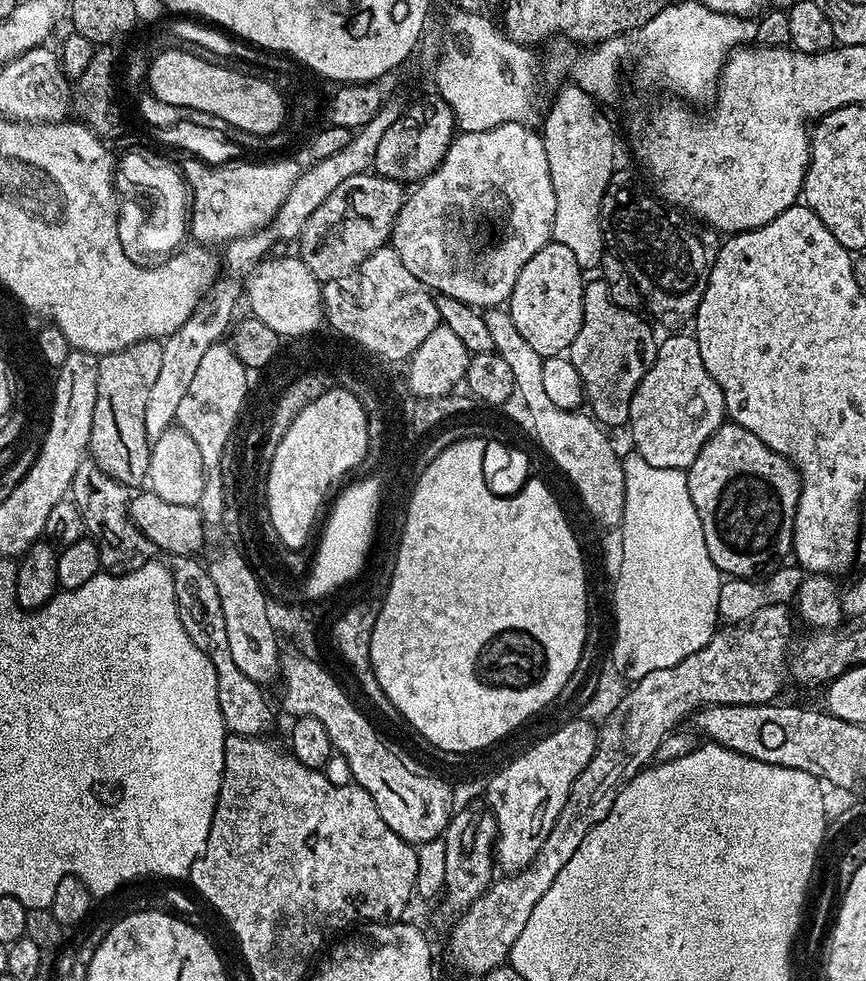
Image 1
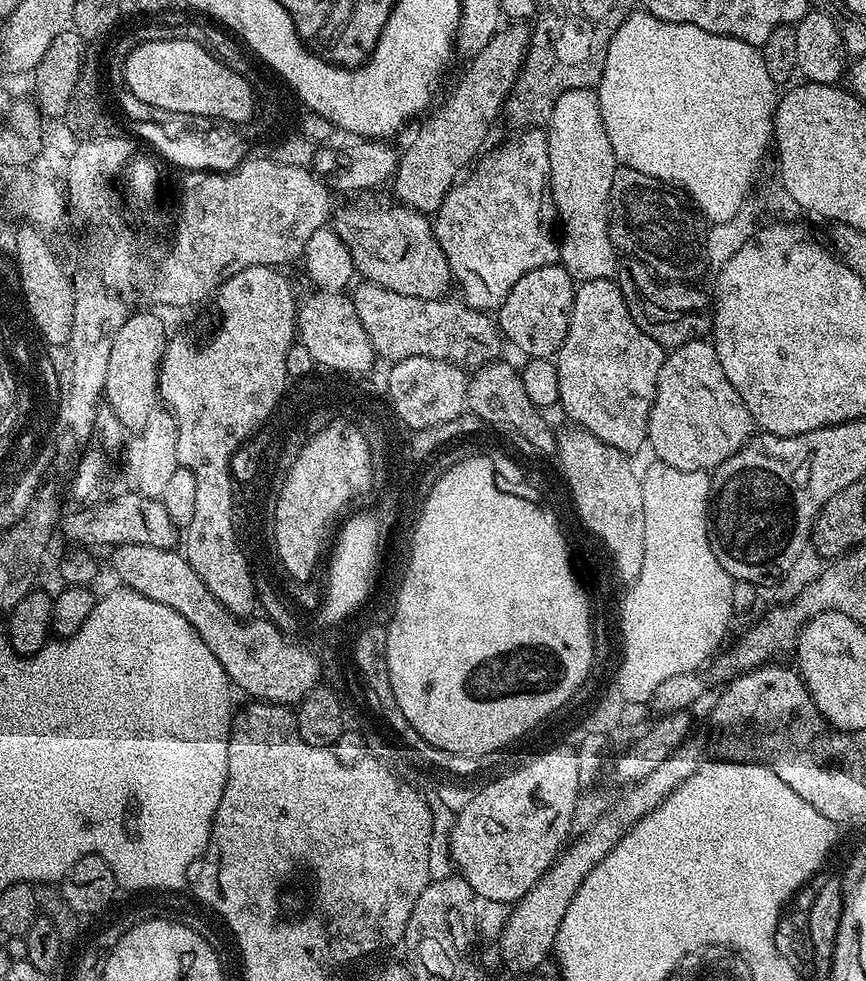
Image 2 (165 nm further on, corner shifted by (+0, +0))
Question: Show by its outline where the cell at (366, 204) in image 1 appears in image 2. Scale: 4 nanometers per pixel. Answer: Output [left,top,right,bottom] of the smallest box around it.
[394,22,530,214]

